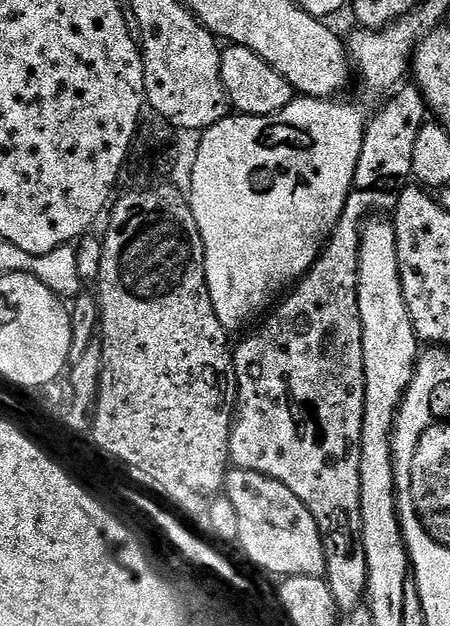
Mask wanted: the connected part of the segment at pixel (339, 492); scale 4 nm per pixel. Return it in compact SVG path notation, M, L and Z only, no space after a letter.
M405 83L392 95L396 94L381 106L380 113L373 120L371 117L367 121L354 183L324 251L312 269L275 305L276 313L253 336L235 345L232 358L236 367L238 407L232 421L228 459L242 470L254 470L282 482L282 486L294 490L310 514L314 514L314 522L318 522L320 532L325 536L324 549L328 559L326 579L340 610L361 607L368 591L360 501L360 443L366 402L362 318L358 314L356 297L360 229L369 216L395 209L401 190L409 187L413 179L414 142L418 142L418 130L429 115L424 95L415 83Z

